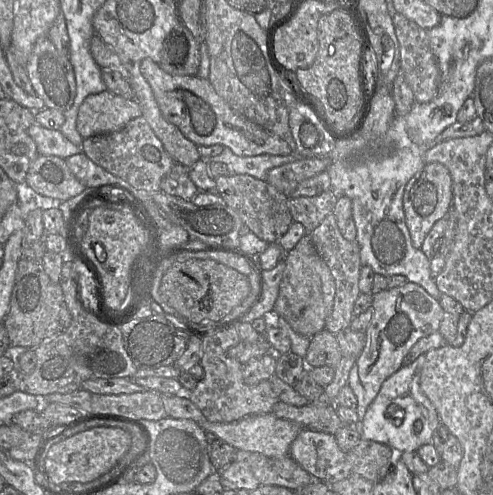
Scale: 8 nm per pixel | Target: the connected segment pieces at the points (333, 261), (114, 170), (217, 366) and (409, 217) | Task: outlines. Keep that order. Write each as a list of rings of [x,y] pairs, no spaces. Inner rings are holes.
[[[333,214],[326,216],[320,225],[310,233],[313,244],[324,262],[329,267],[335,281],[335,298],[330,315],[327,317],[325,329],[336,335],[339,331],[350,327],[353,316],[353,307],[360,295],[359,278],[362,267],[360,247],[357,241],[349,241],[341,234],[336,217]]]
[[[143,116],[129,121],[119,131],[84,139],[81,147],[82,153],[93,163],[133,188],[149,193],[160,191],[161,179],[175,164]]]
[[[236,327],[217,332],[202,340],[200,365],[203,367],[204,376],[191,392],[185,394],[208,421],[229,423],[251,415],[271,414],[275,404],[280,401],[271,380],[264,380],[256,385],[244,382],[243,365],[227,354],[229,348],[237,345],[239,341]]]
[[[439,162],[425,164],[407,183],[403,195],[406,224],[415,248],[420,249],[435,222],[445,217],[453,204],[452,177]]]

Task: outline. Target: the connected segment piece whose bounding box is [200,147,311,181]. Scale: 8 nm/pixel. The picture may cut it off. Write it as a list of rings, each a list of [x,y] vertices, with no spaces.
[[[224,147],[221,154],[217,156],[212,156],[211,158],[201,158],[208,162],[220,162],[227,165],[228,169],[232,172],[232,174],[244,174],[250,175],[256,179],[265,180],[267,178],[267,173],[272,168],[278,167],[280,165],[293,162],[296,159],[301,158],[311,158],[311,157],[300,157],[296,153],[292,153],[289,155],[270,155],[270,154],[260,154],[256,156],[238,156],[232,152],[232,150],[228,147]]]

